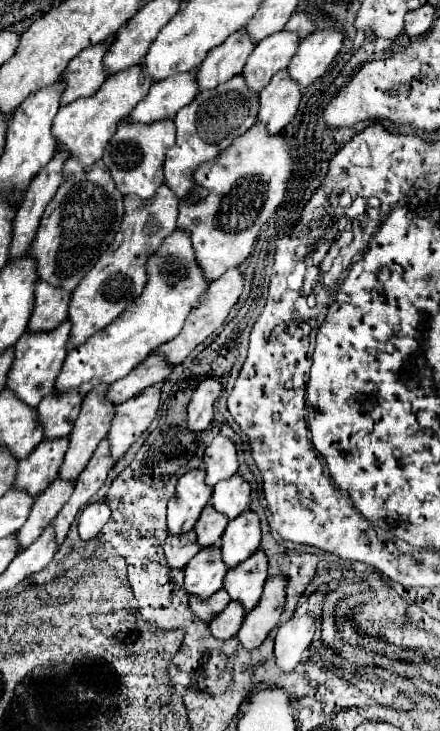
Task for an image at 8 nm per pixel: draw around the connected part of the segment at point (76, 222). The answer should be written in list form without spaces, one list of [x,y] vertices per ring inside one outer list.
[[[69,157],[65,161],[65,173],[69,173],[71,179],[59,187],[55,199],[45,207],[31,251],[37,259],[41,281],[73,291],[99,255],[107,251],[119,231],[123,219],[123,195],[117,191],[103,161],[85,167],[79,159]]]

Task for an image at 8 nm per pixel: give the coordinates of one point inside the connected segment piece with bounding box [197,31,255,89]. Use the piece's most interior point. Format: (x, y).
(223, 62)

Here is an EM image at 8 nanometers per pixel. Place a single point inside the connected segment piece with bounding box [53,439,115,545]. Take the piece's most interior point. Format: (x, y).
(93, 476)

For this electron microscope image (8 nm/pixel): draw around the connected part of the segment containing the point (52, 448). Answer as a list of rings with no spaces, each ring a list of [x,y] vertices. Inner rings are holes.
[[[69,437],[43,439],[33,449],[33,455],[19,461],[15,487],[25,489],[33,497],[37,497],[45,487],[53,483],[53,479],[57,479],[67,447],[69,447]]]

